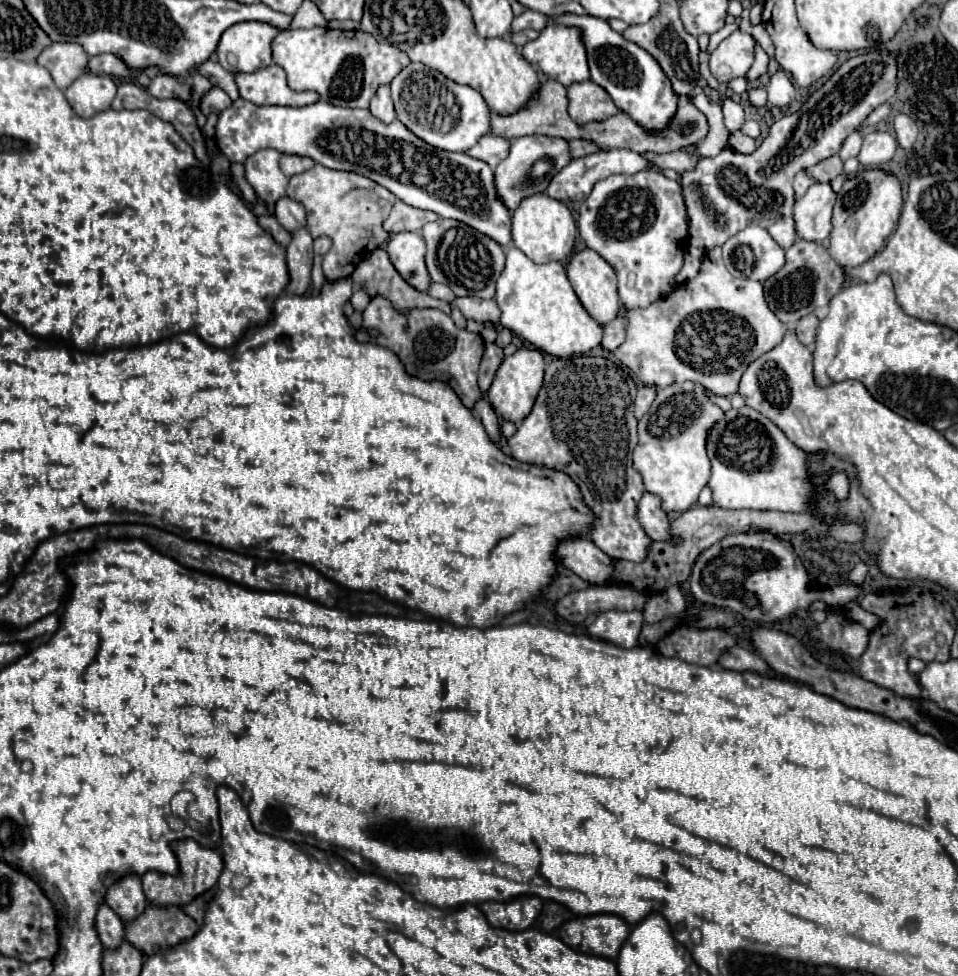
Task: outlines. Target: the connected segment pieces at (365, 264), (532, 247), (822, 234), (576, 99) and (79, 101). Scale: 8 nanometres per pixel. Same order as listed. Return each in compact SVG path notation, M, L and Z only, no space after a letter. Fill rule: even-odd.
M378 248L372 254L368 254L354 270L352 282L358 288L364 288L370 298L382 296L396 306L402 314L412 308L438 308L450 314L450 304L436 300L424 292L414 290L410 284L402 280L402 276L396 272L392 262L388 260L386 250Z
M534 194L524 198L522 204L512 212L512 244L520 248L530 260L536 264L544 264L550 260L566 260L574 250L576 238L576 222L560 200L548 198L546 194Z
M812 184L808 192L794 204L796 236L806 242L822 242L828 238L832 224L832 206L836 194L830 184Z
M592 80L568 86L568 100L568 112L580 126L588 122L604 122L618 112L612 98L608 98L608 92L596 86Z
M84 74L74 80L64 94L80 118L92 118L94 114L110 108L116 96L116 84L110 76Z

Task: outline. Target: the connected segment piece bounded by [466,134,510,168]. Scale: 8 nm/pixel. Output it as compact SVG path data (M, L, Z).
M486 134L484 138L480 138L480 142L476 146L466 150L466 154L476 158L476 160L482 160L488 166L494 168L494 166L500 164L500 160L504 160L508 156L508 150L510 150L510 142L508 140L504 140L500 136Z

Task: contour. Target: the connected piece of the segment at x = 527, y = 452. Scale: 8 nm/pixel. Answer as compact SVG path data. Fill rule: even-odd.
M576 356L576 358L552 358L544 372L544 386L536 398L536 404L528 418L518 424L516 434L508 440L510 456L524 464L538 464L544 468L560 470L568 474L580 488L584 504L592 510L594 520L590 524L590 540L608 556L616 560L640 562L646 558L650 538L636 520L636 504L644 494L642 478L632 468L632 450L638 444L636 426L638 420L632 414L636 398L636 382L618 364L604 356Z

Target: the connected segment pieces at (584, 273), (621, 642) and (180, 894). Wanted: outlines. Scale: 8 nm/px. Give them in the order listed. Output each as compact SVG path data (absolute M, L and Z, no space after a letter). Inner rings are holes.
M582 250L582 252L572 256L566 272L568 272L568 280L570 280L578 300L586 308L586 312L600 326L606 326L608 322L612 322L612 318L616 318L618 308L620 308L620 298L616 292L616 274L614 274L612 266L608 266L608 262L604 262L604 258L600 258L596 252Z
M606 610L606 612L600 612L586 630L594 638L600 638L624 648L632 648L638 644L638 634L642 624L644 624L642 612Z
M192 838L172 842L172 850L176 854L178 868L180 868L176 876L160 874L160 872L146 872L142 876L142 886L144 886L144 894L146 894L148 902L158 904L158 906L182 906L182 904L188 904L192 898L196 898L202 892L206 892L208 888L216 886L218 876L220 876L220 872L224 868L218 848L204 848Z

